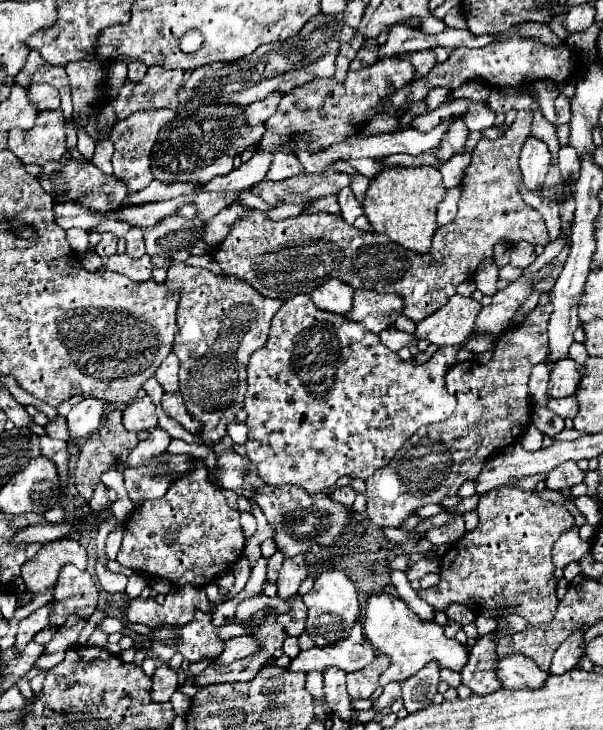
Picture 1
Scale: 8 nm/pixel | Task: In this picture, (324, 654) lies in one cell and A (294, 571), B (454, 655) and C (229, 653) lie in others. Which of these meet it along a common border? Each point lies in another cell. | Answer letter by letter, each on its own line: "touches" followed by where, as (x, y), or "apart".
A: apart
B: touches (367, 638)
C: apart

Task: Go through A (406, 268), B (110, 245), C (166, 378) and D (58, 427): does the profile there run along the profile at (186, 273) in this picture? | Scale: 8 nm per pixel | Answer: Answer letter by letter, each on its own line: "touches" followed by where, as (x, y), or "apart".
A: touches (252, 287)
B: apart
C: touches (178, 369)
D: apart

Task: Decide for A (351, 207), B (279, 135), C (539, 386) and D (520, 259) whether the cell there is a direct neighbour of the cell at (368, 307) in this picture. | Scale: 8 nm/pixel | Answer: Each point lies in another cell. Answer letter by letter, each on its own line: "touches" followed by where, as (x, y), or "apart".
A: apart
B: apart
C: apart
D: apart

